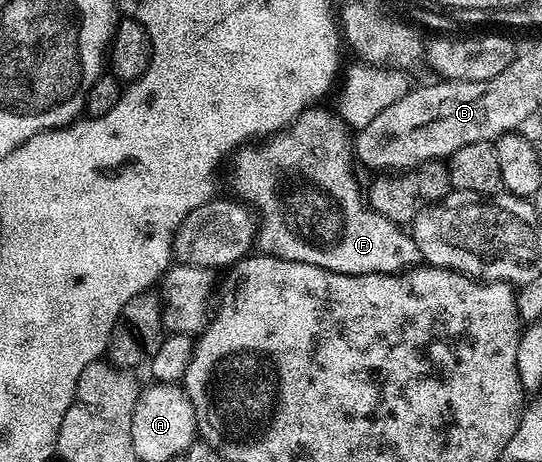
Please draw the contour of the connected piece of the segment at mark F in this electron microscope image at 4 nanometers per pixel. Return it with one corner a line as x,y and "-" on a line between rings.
311,107
303,110
301,114
291,121
284,129
277,133
271,133
265,139
257,143
246,143
235,149
232,153
234,166
230,169
230,181
234,184
233,196
239,202
245,203
251,210
256,211
256,249
259,254
267,257
279,257
296,263
312,263
316,267
324,267
333,273
347,273
348,275
364,275
365,273
404,273
413,269
422,261
420,247
416,247
413,236
403,226
398,225
392,219
384,219
384,215
374,212
368,204
364,185
358,182
354,174
356,161
352,156
352,133
345,121
338,116
337,112
322,107

